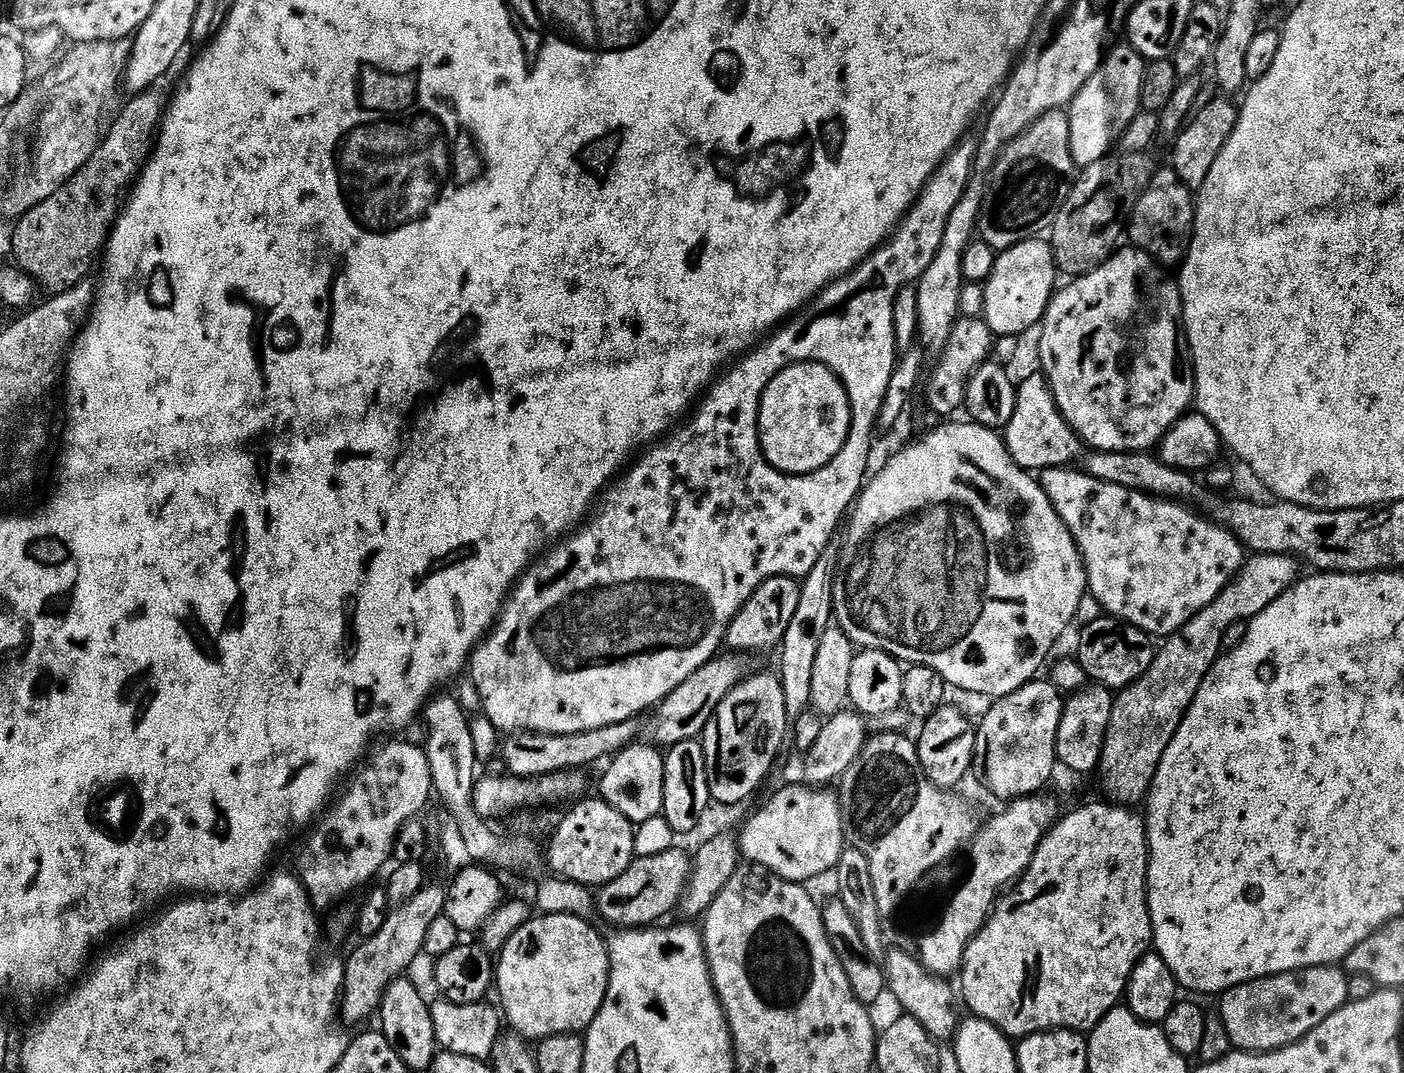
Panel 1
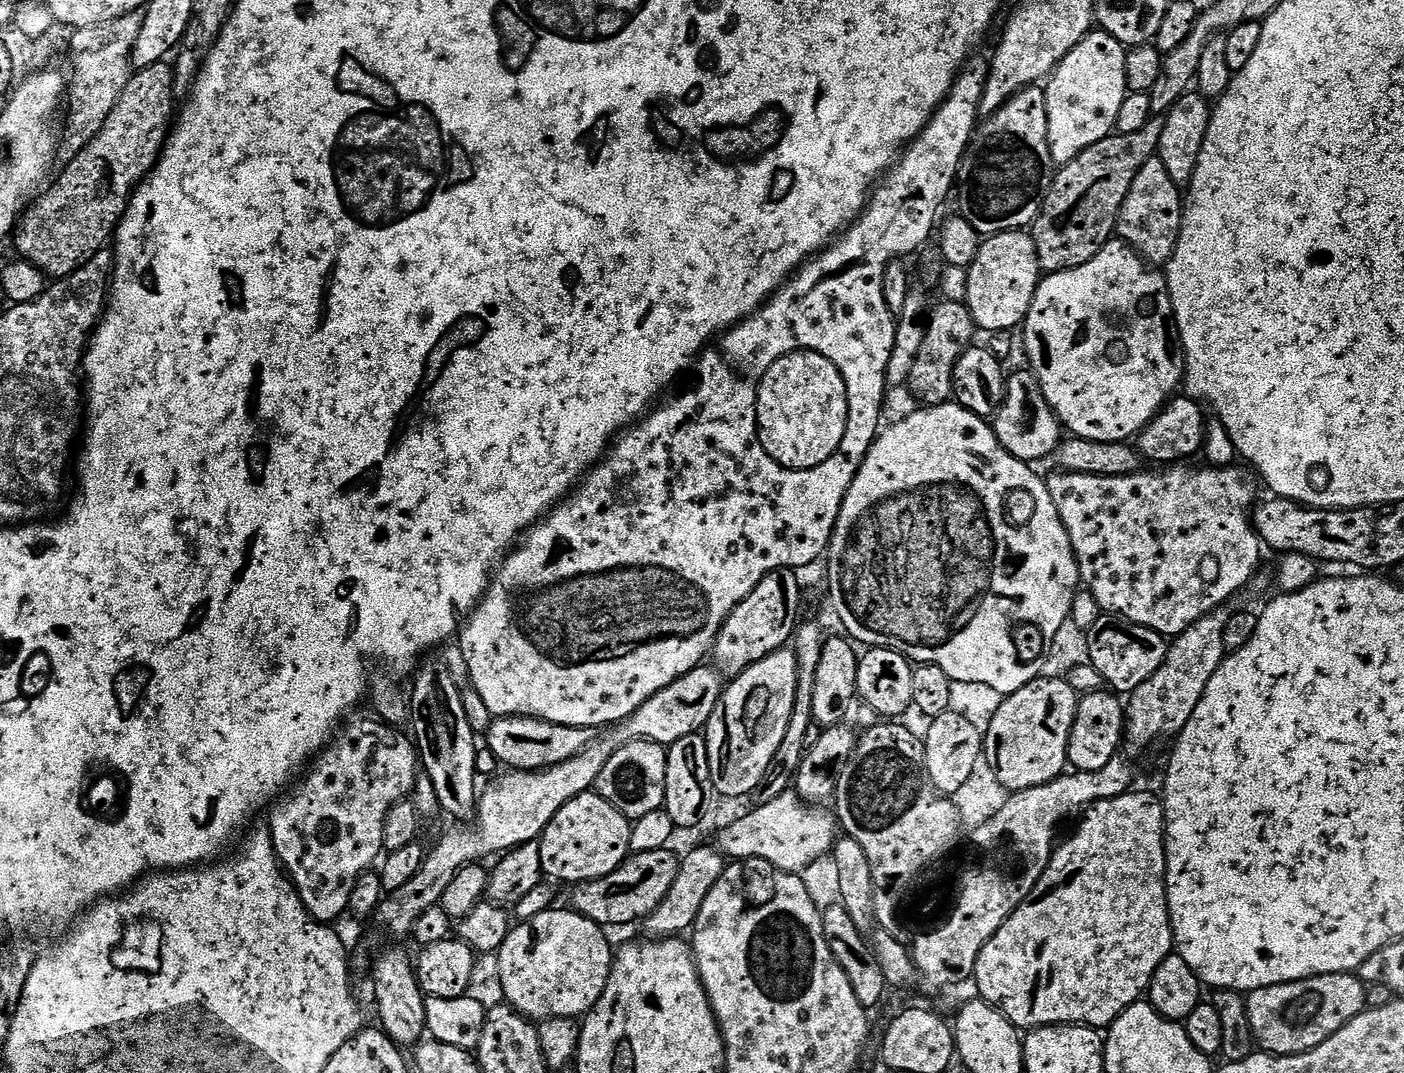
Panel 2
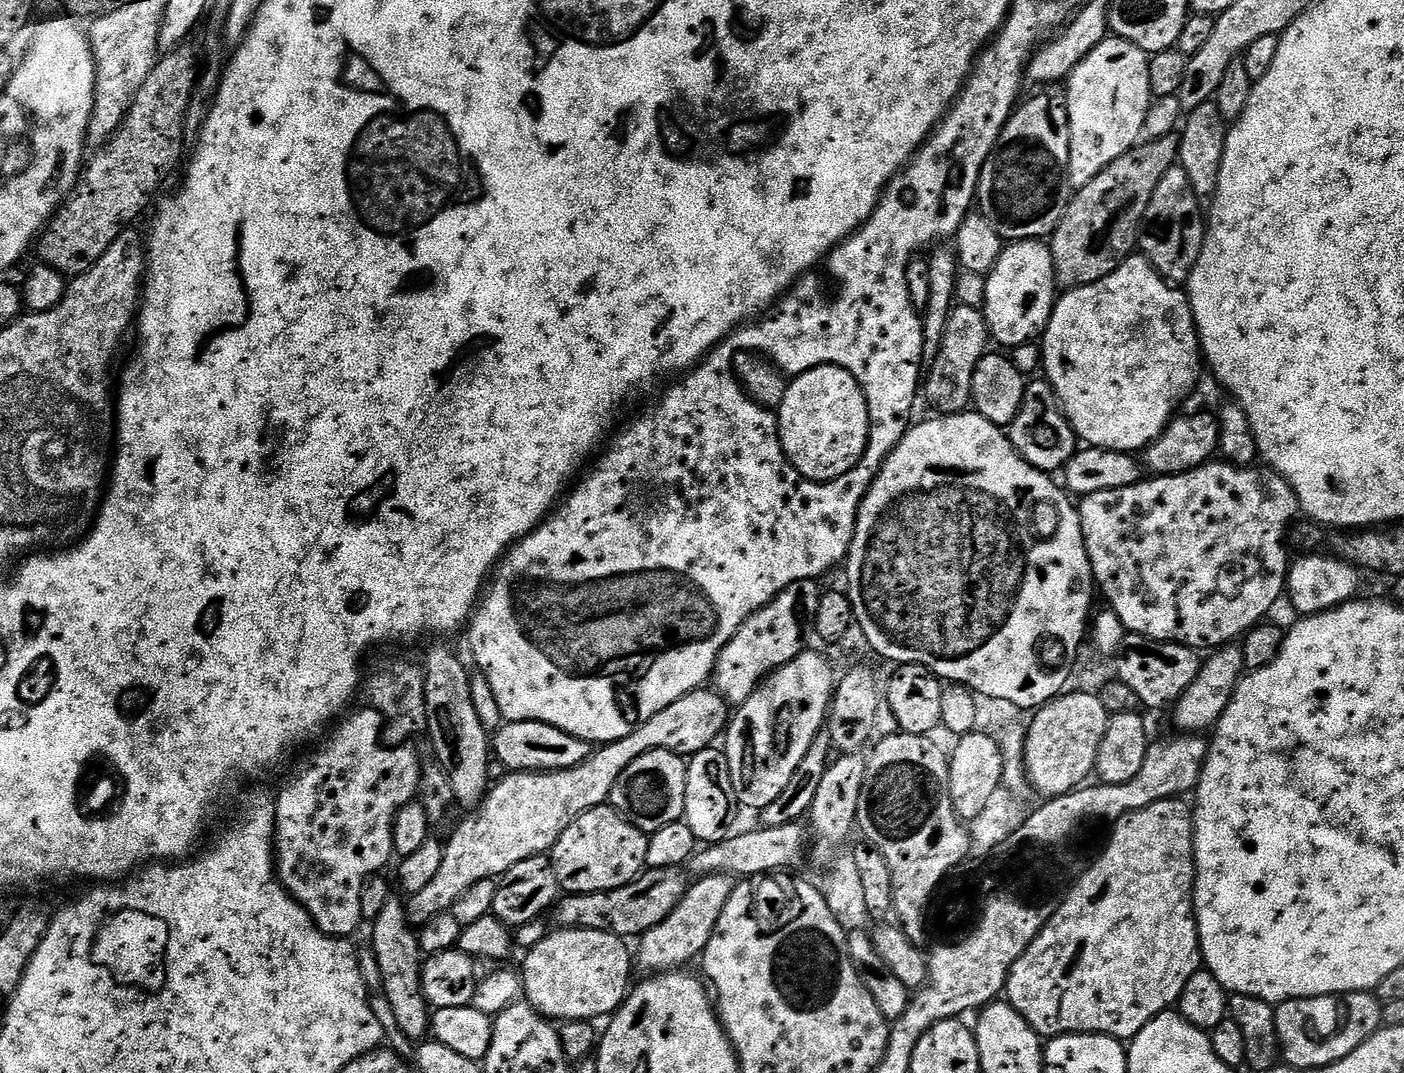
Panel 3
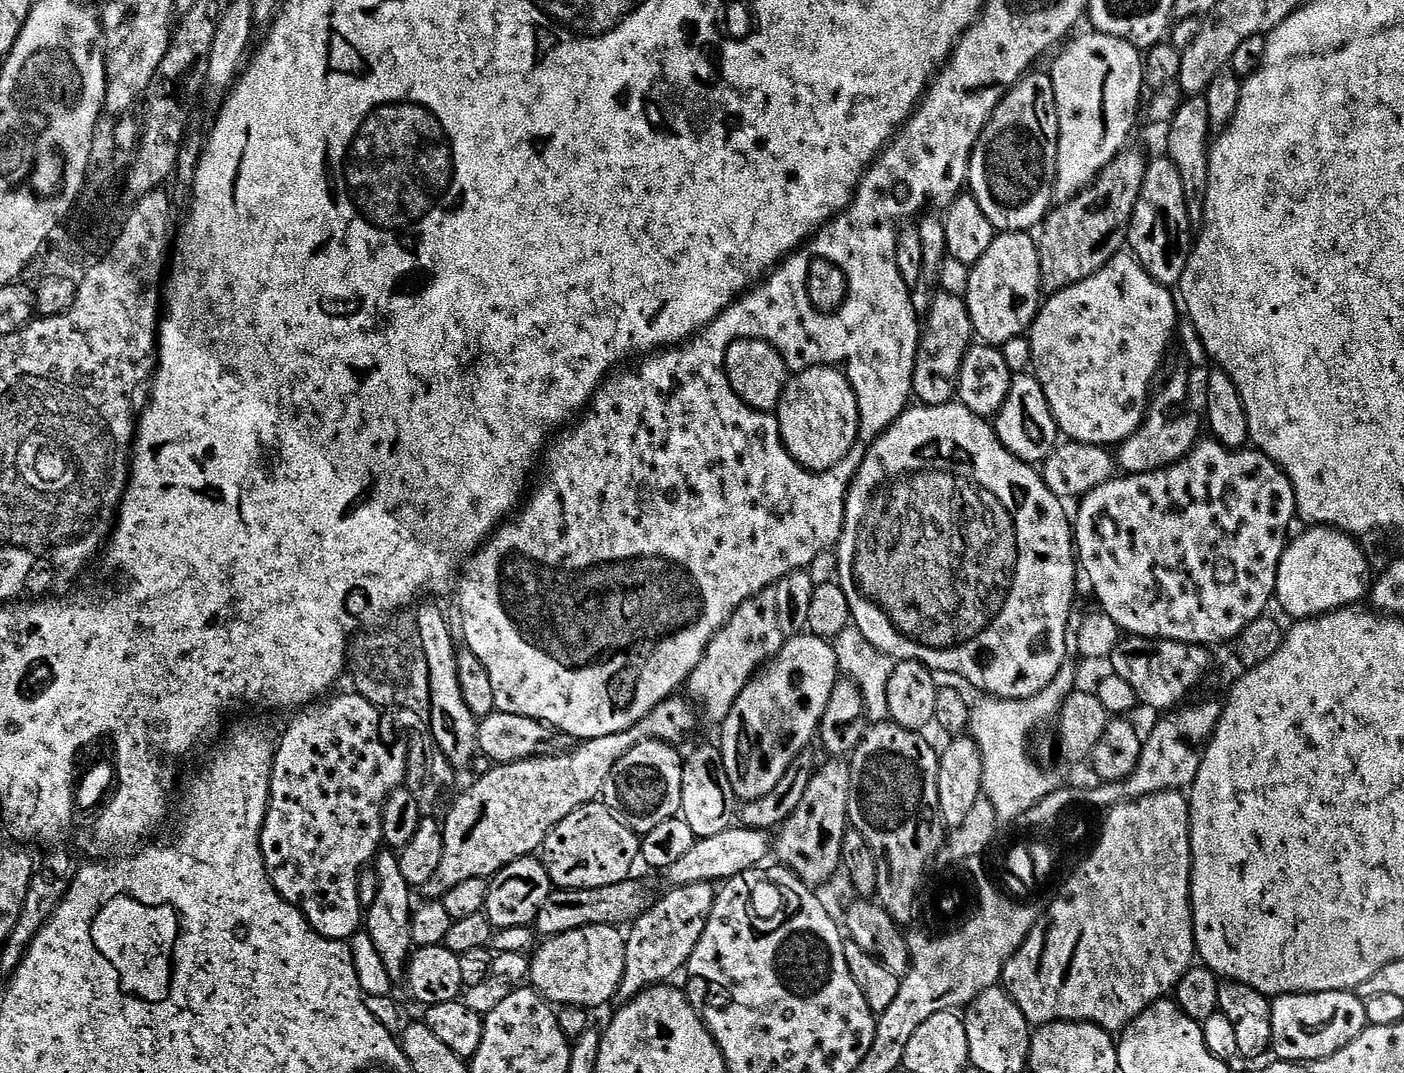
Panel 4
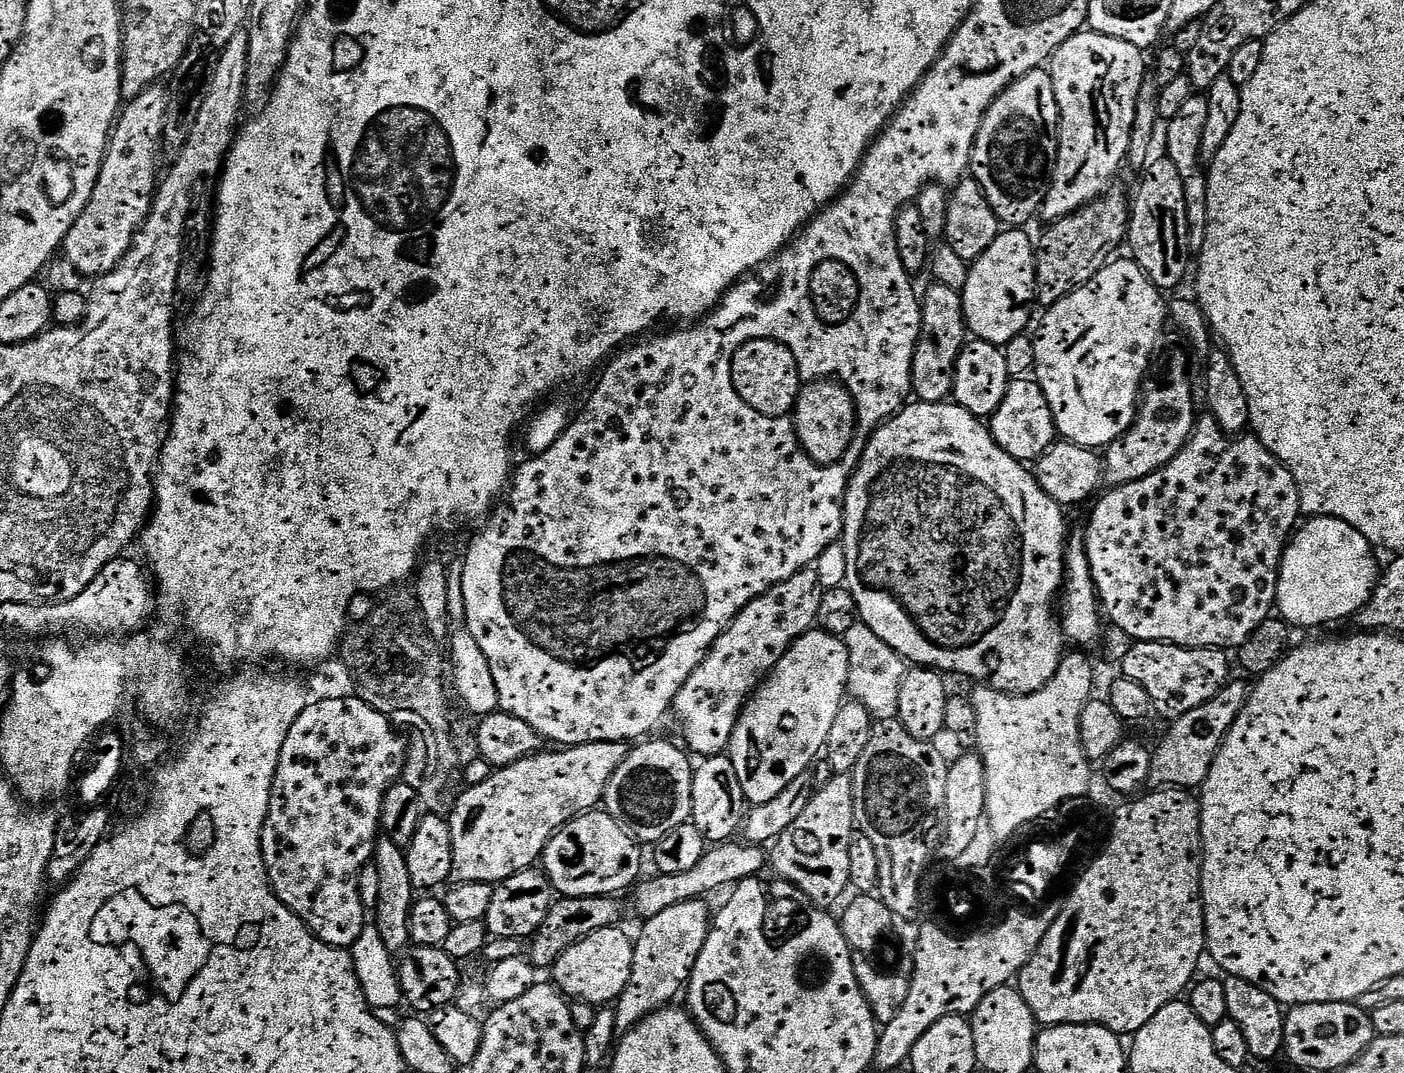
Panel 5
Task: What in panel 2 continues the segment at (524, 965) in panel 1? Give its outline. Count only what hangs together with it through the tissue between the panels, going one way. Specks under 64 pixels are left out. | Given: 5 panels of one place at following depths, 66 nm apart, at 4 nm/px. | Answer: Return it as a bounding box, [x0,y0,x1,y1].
[498,910,614,1022]

